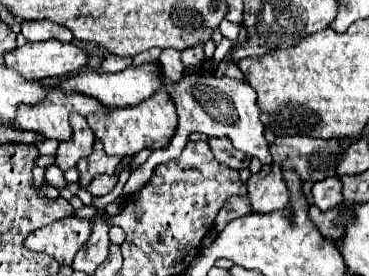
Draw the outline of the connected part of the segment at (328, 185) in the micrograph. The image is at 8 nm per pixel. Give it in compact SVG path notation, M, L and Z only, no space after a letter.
M329 176L321 182L315 182L312 187L313 202L319 206L319 210L331 210L333 206L343 202L341 196L341 180L339 176Z

